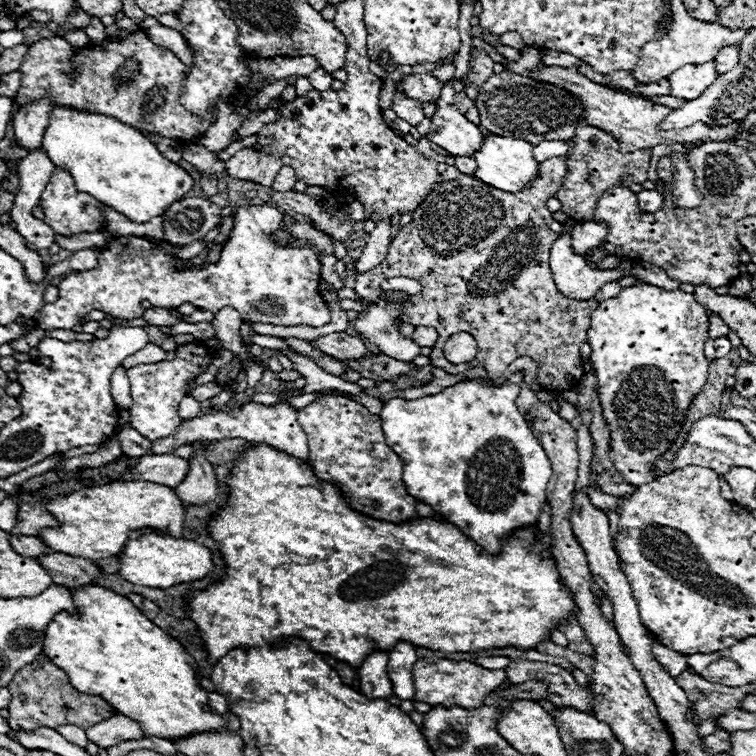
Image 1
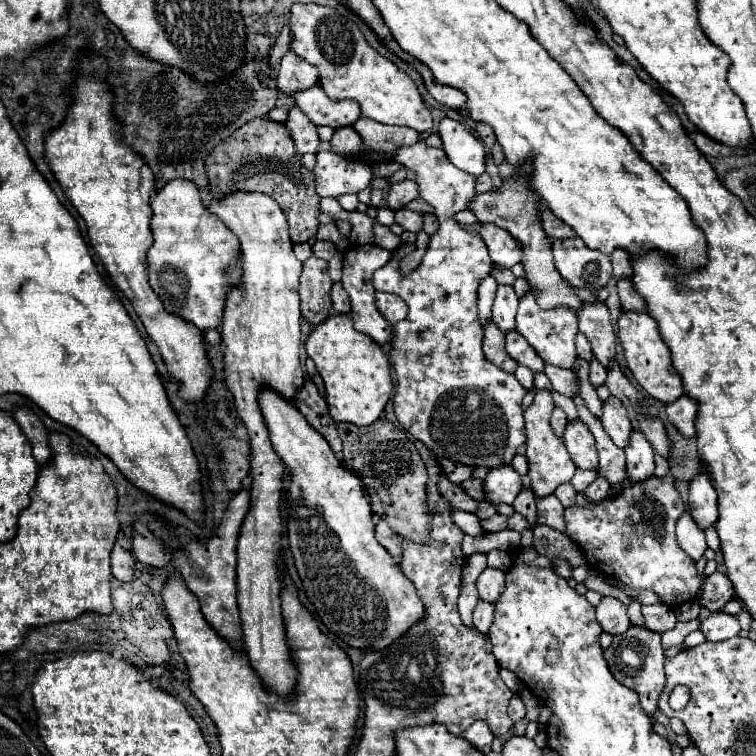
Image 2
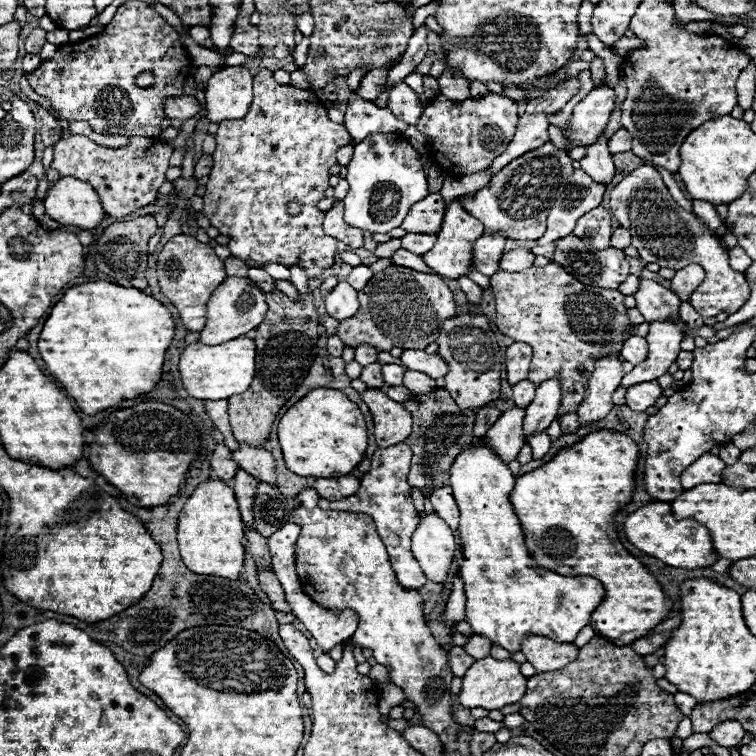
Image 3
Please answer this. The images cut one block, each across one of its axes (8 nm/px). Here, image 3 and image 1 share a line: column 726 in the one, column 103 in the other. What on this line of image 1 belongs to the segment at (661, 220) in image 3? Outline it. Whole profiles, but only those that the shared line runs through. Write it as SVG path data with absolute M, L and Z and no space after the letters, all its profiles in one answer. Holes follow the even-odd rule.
M268 204L240 206L234 214L234 228L230 232L226 246L220 252L220 260L216 264L206 264L206 266L200 266L194 270L184 270L184 272L176 270L176 264L180 264L180 260L176 260L172 254L164 252L156 242L150 242L146 238L136 238L136 236L118 236L108 246L102 248L100 266L96 270L72 272L58 284L60 296L56 302L52 302L50 306L44 306L38 312L38 318L36 318L38 328L42 328L42 330L50 330L50 328L70 330L78 324L78 318L88 314L90 310L100 310L100 312L110 314L112 318L120 318L120 320L142 318L142 314L144 314L144 310L140 306L142 300L148 300L156 308L168 308L168 310L176 308L184 302L190 302L196 308L210 310L214 314L220 312L222 308L230 306L240 312L244 322L262 322L262 324L272 324L272 326L300 326L300 324L312 326L312 328L324 326L326 322L330 322L330 310L318 292L320 268L322 268L320 254L326 254L326 256L334 254L332 240L308 222L294 222L290 226L284 226L282 220L284 220L284 214L274 206L268 206ZM276 230L308 232L308 242L312 244L312 248L282 246L282 244L274 242L272 234Z

